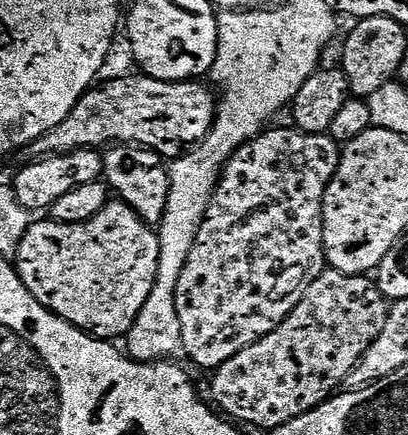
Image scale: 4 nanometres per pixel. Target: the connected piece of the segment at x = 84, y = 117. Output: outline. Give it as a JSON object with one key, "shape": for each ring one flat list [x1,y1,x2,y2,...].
{"shape":[[136,73,125,75,122,79,113,79,110,83,102,82,86,91,85,95,71,109,71,113,55,129,51,129,34,143,24,148,24,158,29,161,44,159,51,155,69,155,73,151,90,149,105,149,110,145,136,145,148,147,162,157,177,155,184,147,200,144,213,127,217,113,218,100,204,87,201,81,186,81,184,83,168,83,153,79,150,75]]}

